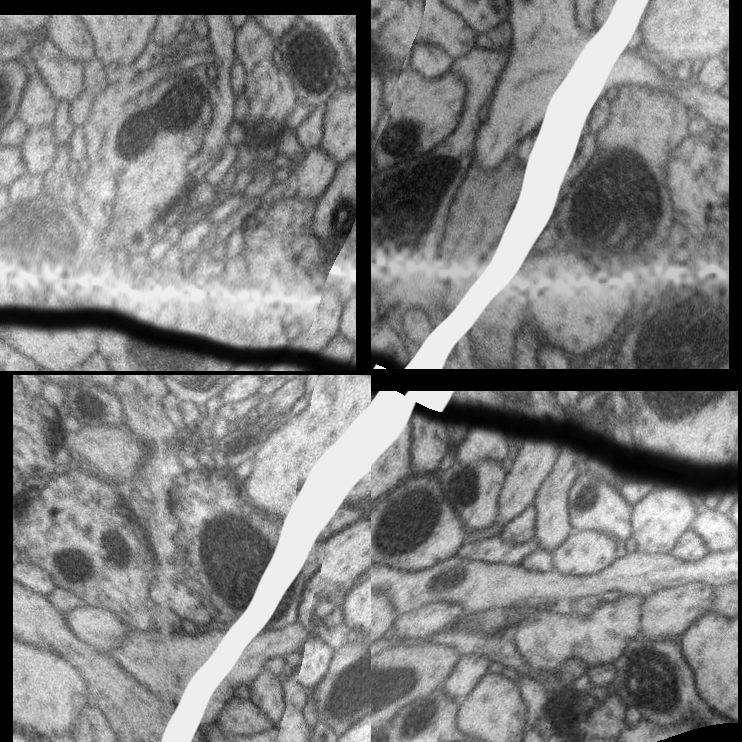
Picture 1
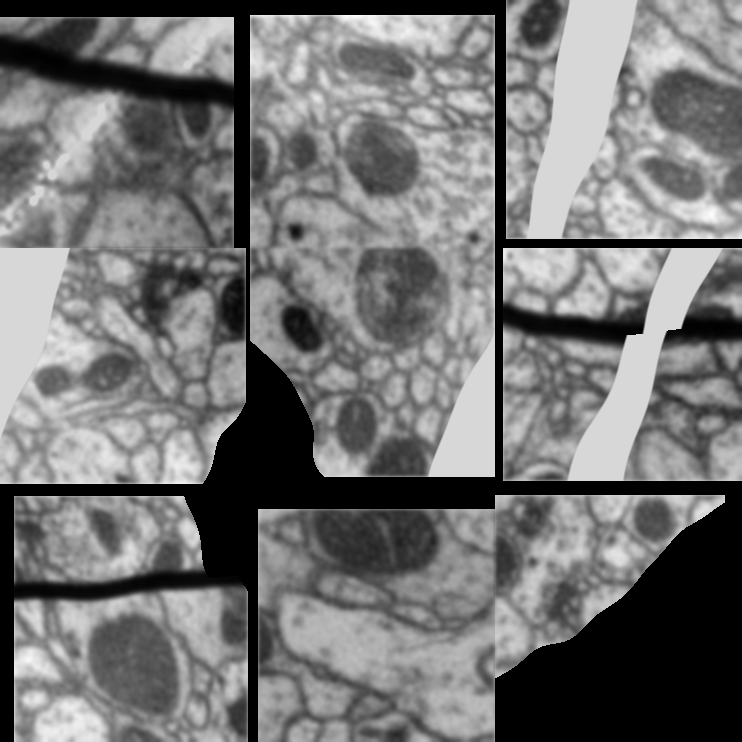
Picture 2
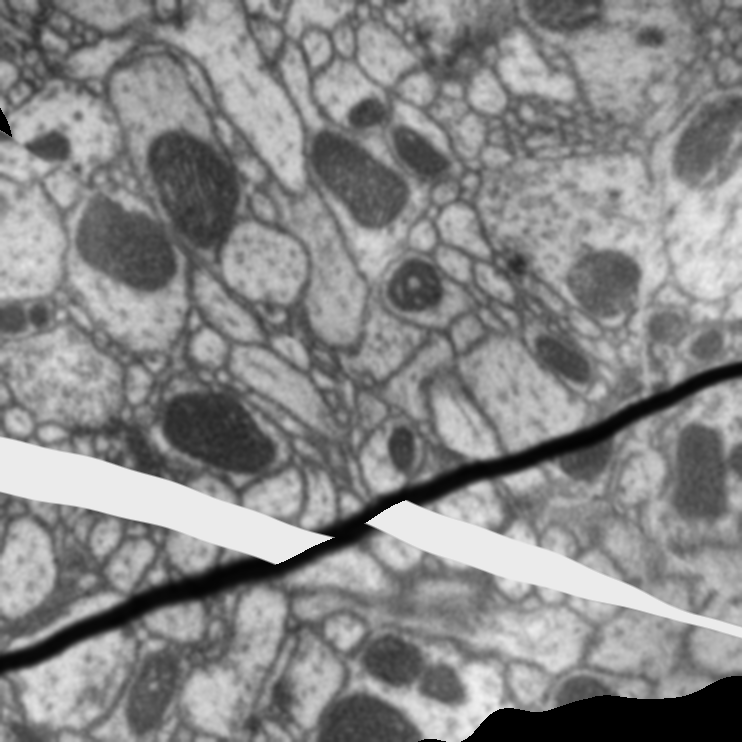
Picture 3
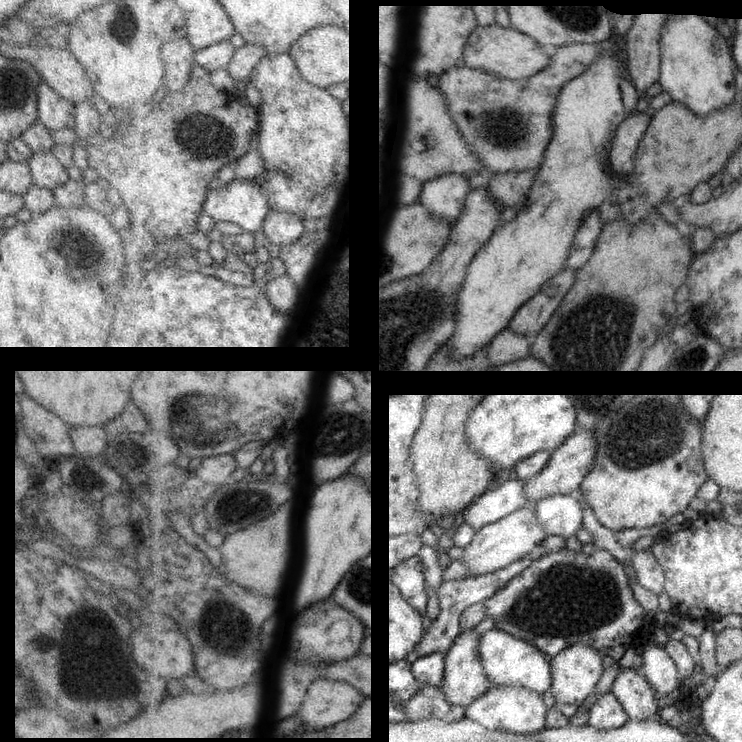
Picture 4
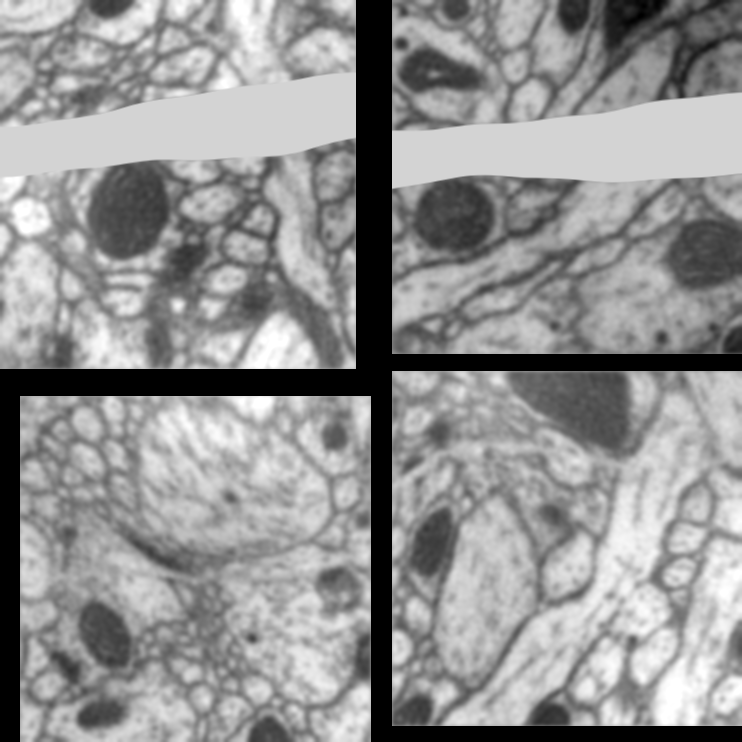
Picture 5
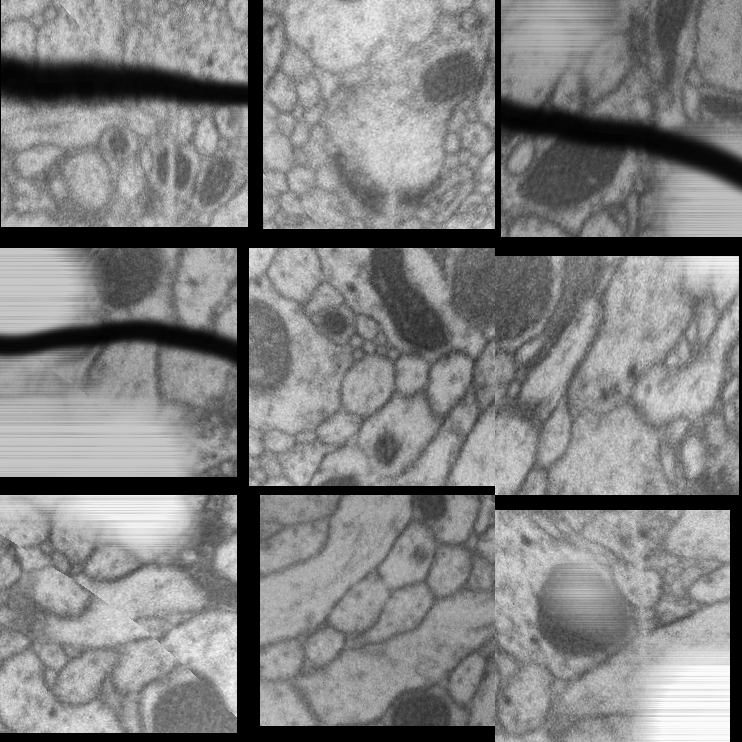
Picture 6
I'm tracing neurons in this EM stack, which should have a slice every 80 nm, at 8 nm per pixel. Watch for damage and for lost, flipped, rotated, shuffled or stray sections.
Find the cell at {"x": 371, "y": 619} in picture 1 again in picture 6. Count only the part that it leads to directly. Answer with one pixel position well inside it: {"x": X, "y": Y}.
{"x": 361, "y": 608}

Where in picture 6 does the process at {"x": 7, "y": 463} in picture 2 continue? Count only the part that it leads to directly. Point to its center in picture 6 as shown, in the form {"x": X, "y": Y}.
{"x": 280, "y": 90}

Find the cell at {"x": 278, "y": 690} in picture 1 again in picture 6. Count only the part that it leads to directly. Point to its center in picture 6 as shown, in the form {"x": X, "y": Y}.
{"x": 280, "y": 661}

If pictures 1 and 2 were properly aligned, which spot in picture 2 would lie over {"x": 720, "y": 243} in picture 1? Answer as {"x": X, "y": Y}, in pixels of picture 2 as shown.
{"x": 202, "y": 707}

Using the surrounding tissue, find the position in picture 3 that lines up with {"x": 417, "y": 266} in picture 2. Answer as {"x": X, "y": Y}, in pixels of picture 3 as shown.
{"x": 684, "y": 151}

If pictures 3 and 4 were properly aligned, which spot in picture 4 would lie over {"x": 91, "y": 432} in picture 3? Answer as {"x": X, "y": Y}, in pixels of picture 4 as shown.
{"x": 698, "y": 618}

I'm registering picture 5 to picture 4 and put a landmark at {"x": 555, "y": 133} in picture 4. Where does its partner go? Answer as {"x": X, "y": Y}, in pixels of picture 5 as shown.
{"x": 460, "y": 256}

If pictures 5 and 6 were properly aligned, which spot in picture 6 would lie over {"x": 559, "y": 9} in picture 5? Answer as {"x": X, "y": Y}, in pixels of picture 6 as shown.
{"x": 386, "y": 421}

